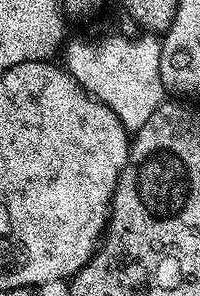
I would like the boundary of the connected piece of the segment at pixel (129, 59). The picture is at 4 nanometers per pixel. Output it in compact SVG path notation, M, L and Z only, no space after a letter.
M151 34L139 36L128 39L124 35L108 35L96 41L69 40L62 53L64 67L72 78L93 98L110 107L130 131L144 126L164 101L161 42Z

